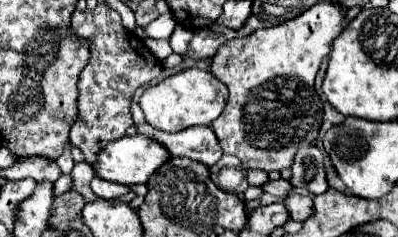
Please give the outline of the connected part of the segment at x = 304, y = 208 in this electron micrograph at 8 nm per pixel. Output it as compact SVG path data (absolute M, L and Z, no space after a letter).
M291 194L285 198L285 208L291 216L291 220L307 220L311 216L311 206L313 200L309 196L301 196L301 194Z

